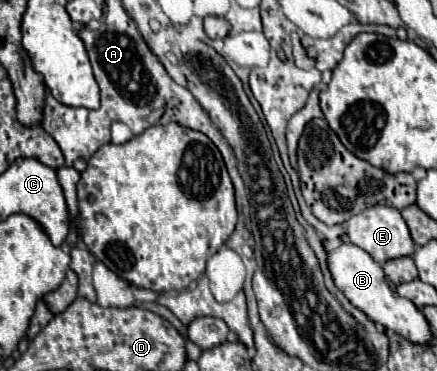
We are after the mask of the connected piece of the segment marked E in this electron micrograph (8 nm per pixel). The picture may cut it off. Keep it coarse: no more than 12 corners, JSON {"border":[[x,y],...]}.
{"border":[[375,205],[347,223],[379,265],[413,253],[401,213]]}

